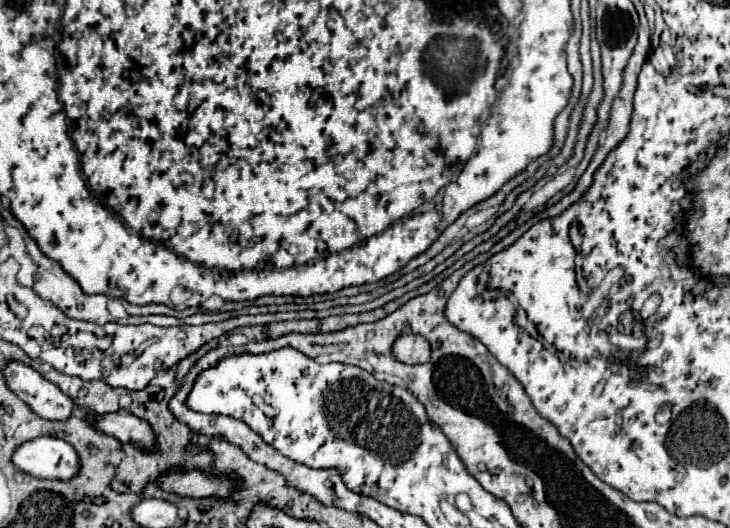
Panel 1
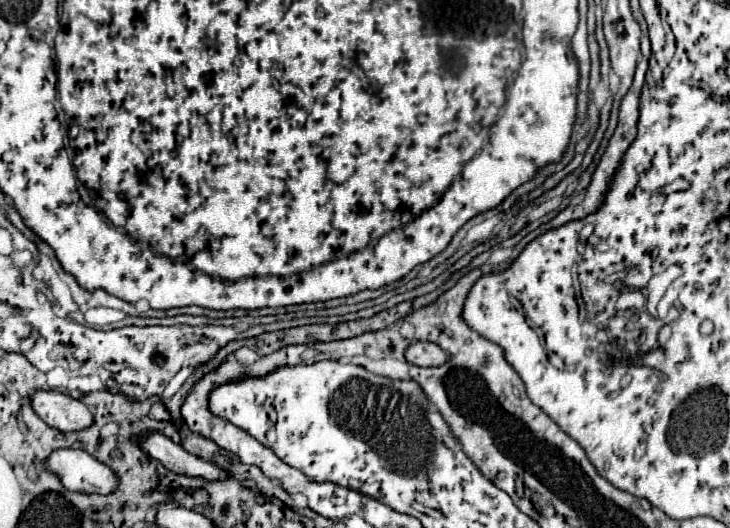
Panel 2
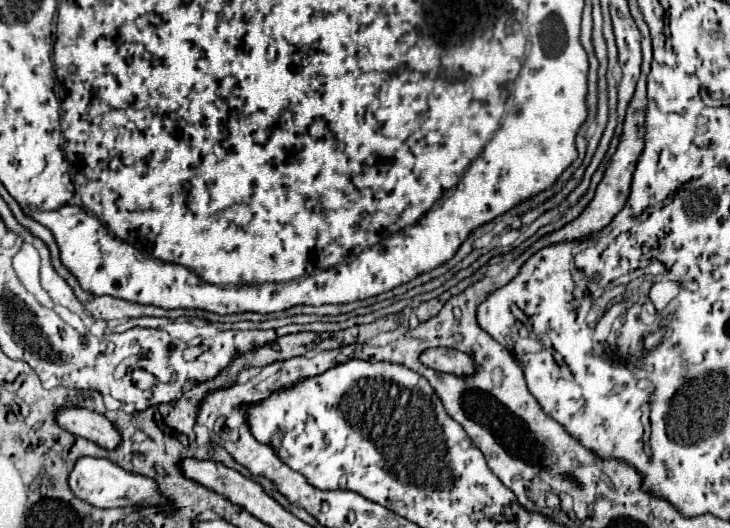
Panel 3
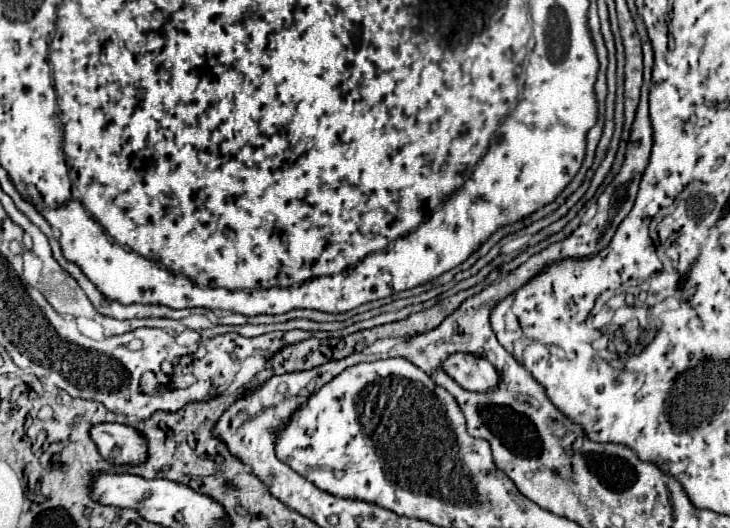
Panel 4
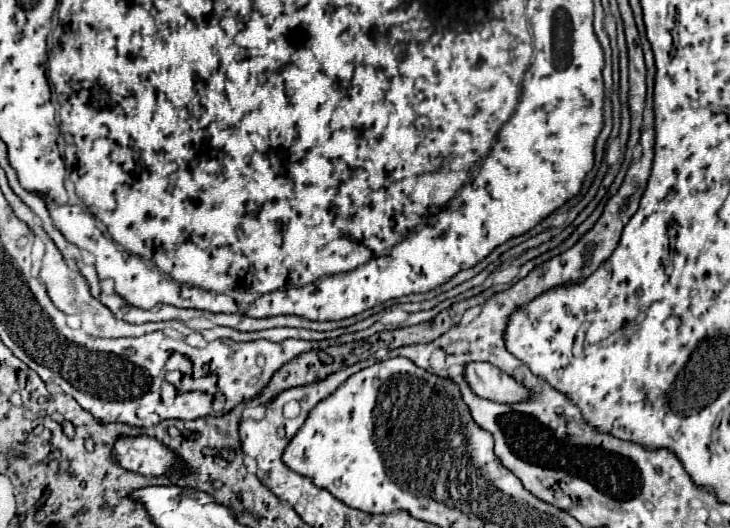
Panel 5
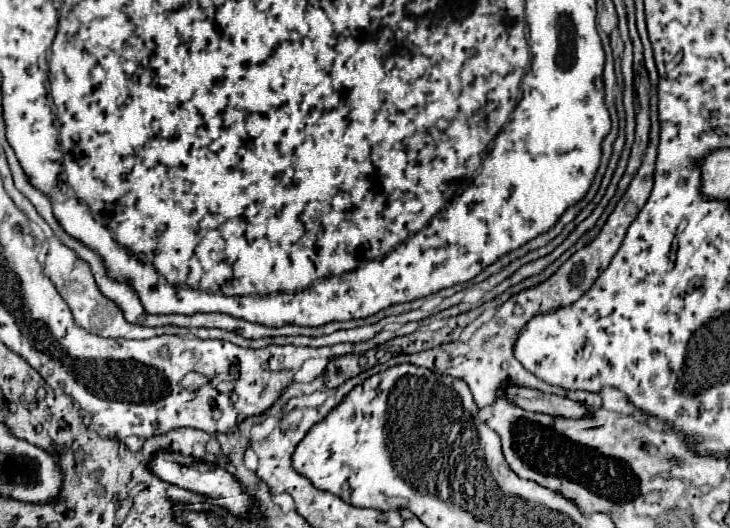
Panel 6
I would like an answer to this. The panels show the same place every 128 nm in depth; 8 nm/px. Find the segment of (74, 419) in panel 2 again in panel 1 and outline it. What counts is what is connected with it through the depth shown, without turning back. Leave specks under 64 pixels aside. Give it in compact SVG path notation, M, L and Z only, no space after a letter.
M12 362L4 370L8 386L42 418L46 420L68 420L74 410L72 398L62 394L58 386L44 380L34 368Z

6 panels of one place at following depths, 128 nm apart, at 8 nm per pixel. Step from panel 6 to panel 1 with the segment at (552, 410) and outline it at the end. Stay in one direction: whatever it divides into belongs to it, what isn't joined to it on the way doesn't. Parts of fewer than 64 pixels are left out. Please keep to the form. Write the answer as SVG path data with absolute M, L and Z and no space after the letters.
M408 332L396 340L394 356L404 364L424 364L430 360L430 344L422 336Z

